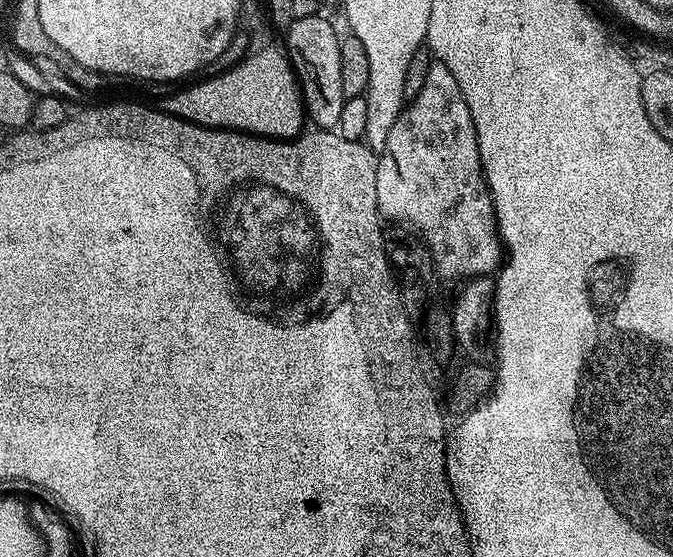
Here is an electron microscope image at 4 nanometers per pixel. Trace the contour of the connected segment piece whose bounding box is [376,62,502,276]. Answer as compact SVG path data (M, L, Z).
M429 63L426 82L422 82L420 89L405 103L390 126L376 162L376 179L384 212L392 219L403 220L410 228L416 228L433 244L434 249L441 252L468 250L464 267L475 276L487 276L501 267L502 235L496 223L496 206L478 150L474 118L470 118L470 106L466 106L466 98L462 98L462 90L458 90L458 82L446 65Z

